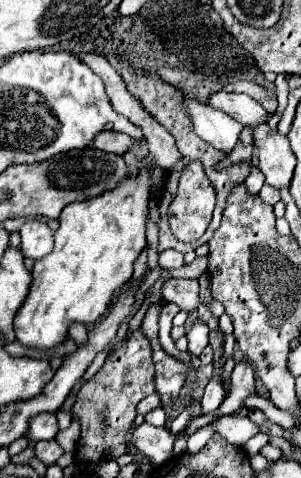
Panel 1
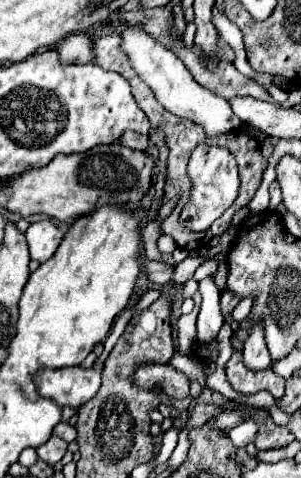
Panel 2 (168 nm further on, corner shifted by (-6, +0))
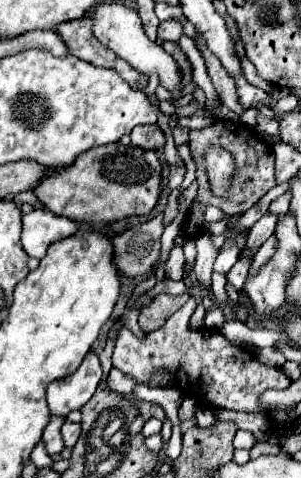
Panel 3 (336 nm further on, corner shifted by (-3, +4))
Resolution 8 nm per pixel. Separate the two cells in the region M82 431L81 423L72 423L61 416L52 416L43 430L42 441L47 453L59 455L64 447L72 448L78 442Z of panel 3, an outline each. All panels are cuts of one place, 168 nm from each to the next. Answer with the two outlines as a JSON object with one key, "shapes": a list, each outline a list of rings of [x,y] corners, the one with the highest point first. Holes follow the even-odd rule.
{"shapes":[[[[52,416],[47,428],[43,430],[43,445],[51,457],[53,457],[53,455],[59,455],[65,447],[60,432],[64,421],[66,421],[66,419],[61,416]]],[[[64,421],[63,426],[61,427],[61,435],[65,447],[72,448],[75,446],[75,443],[78,442],[80,434],[82,431],[81,423],[72,423],[71,421]]]]}

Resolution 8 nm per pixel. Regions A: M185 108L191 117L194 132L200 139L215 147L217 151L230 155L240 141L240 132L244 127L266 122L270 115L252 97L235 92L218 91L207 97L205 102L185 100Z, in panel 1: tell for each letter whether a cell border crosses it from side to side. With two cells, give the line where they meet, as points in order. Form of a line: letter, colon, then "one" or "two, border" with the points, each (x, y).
A: two, border (205, 102), (229, 114), (244, 126)

